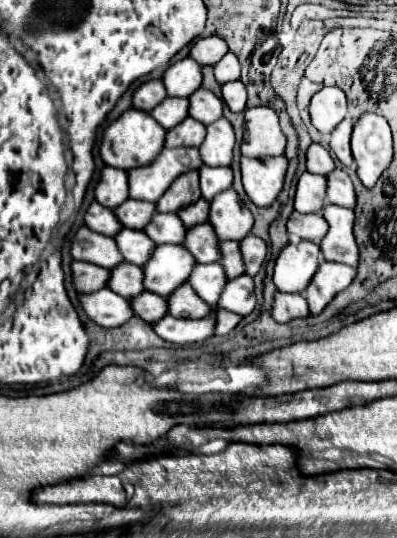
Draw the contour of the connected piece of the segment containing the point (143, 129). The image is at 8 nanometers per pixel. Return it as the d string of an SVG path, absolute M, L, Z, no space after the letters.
M130 108L104 128L98 152L100 152L100 158L104 164L120 168L120 170L146 166L160 154L160 150L164 146L164 134L166 134L166 130L160 128L160 124L152 116L148 116L146 112L140 112L136 108Z

